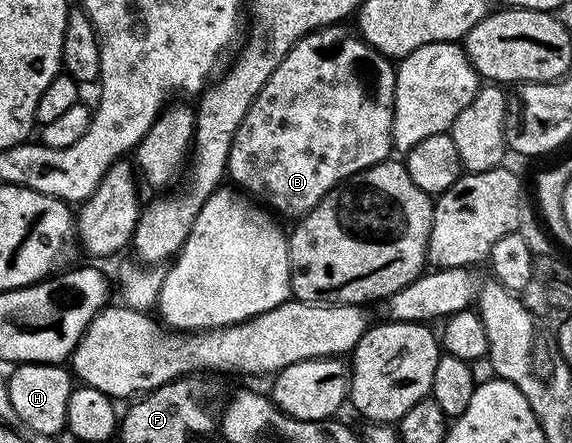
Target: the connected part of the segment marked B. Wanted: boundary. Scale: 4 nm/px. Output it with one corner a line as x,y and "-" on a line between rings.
333,25
322,27
318,31
311,31
309,35
302,37
292,46
290,53
282,57
278,69
270,73
266,85
262,85
258,97
254,97
250,109
246,109
246,117
242,117
242,125
238,125
238,133
234,133
234,141
230,145
227,178
233,179
231,182
241,192
247,193
253,200
259,201
265,208
275,212
277,216
285,215
286,218
292,219
291,221
298,221
306,213
310,213
310,209
314,209
314,205
318,205
318,201
322,201
322,197
326,197
326,193
333,191
339,183
344,182
351,175
356,175
359,171
365,171
368,167
384,162
394,151
392,122
394,121
394,97
396,96
396,67
393,60
375,51
366,40
360,38
351,26
348,26
349,28
344,26
348,25

